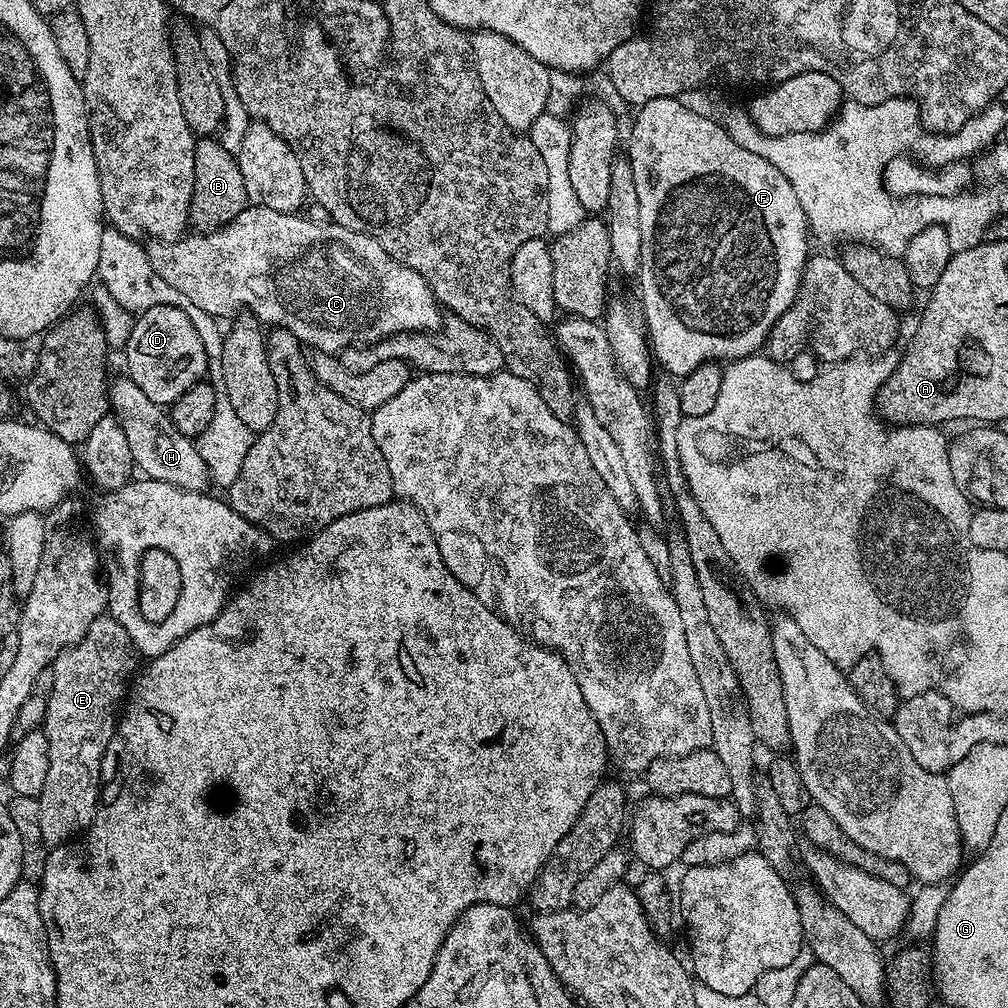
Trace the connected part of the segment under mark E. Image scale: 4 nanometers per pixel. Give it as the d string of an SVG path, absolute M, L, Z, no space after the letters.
M105 614L90 622L90 630L86 630L83 640L58 654L58 658L52 664L52 689L46 694L48 705L42 725L48 743L48 769L46 786L42 786L38 797L42 838L49 846L69 843L73 838L87 832L96 818L98 805L102 800L100 767L108 743L112 741L112 735L116 732L118 717L130 688L130 677L137 671L136 660L138 661L138 653L133 648L126 630L122 630L122 626L112 615Z

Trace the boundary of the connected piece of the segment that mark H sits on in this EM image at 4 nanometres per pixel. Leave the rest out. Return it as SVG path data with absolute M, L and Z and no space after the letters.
M121 374L108 386L108 402L116 421L130 442L130 454L133 465L140 468L145 477L158 482L170 482L187 492L208 492L210 477L206 462L202 462L200 451L196 449L196 440L186 434L178 434L171 415L161 405L150 402L142 390L134 383L131 376Z

